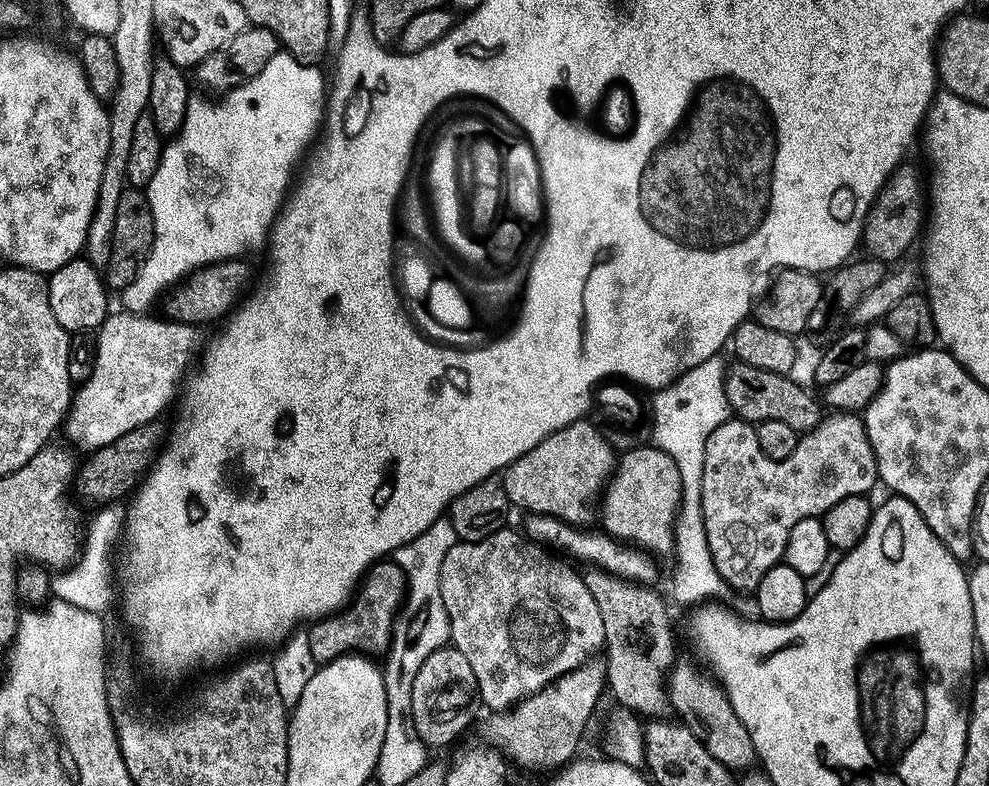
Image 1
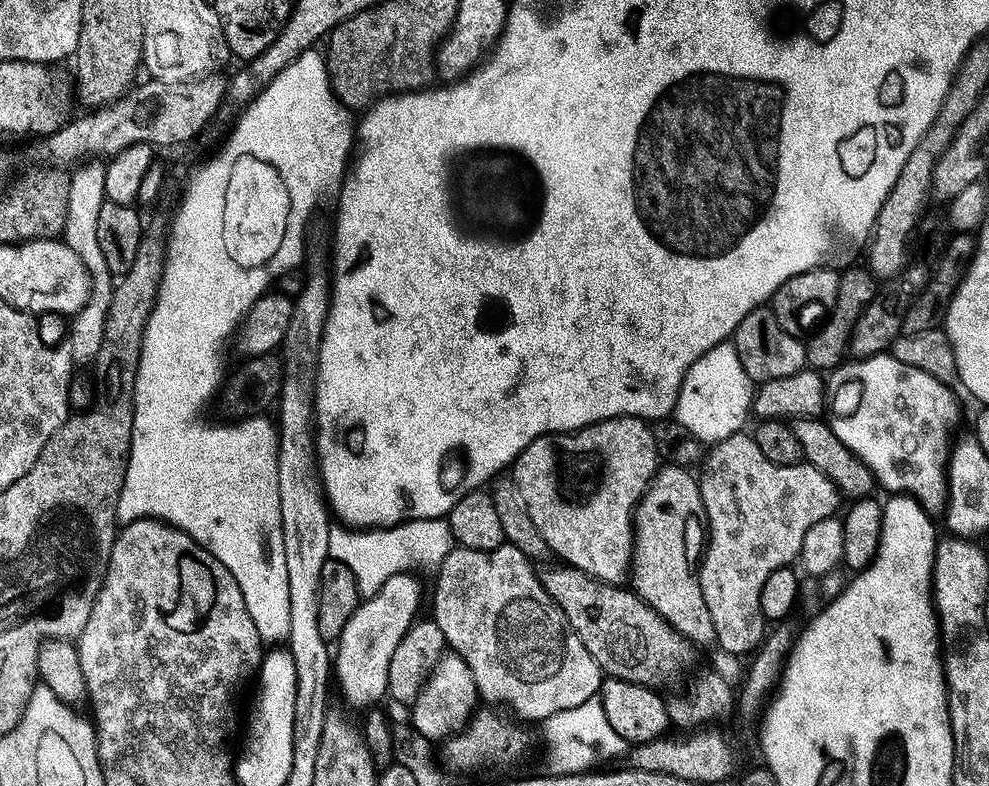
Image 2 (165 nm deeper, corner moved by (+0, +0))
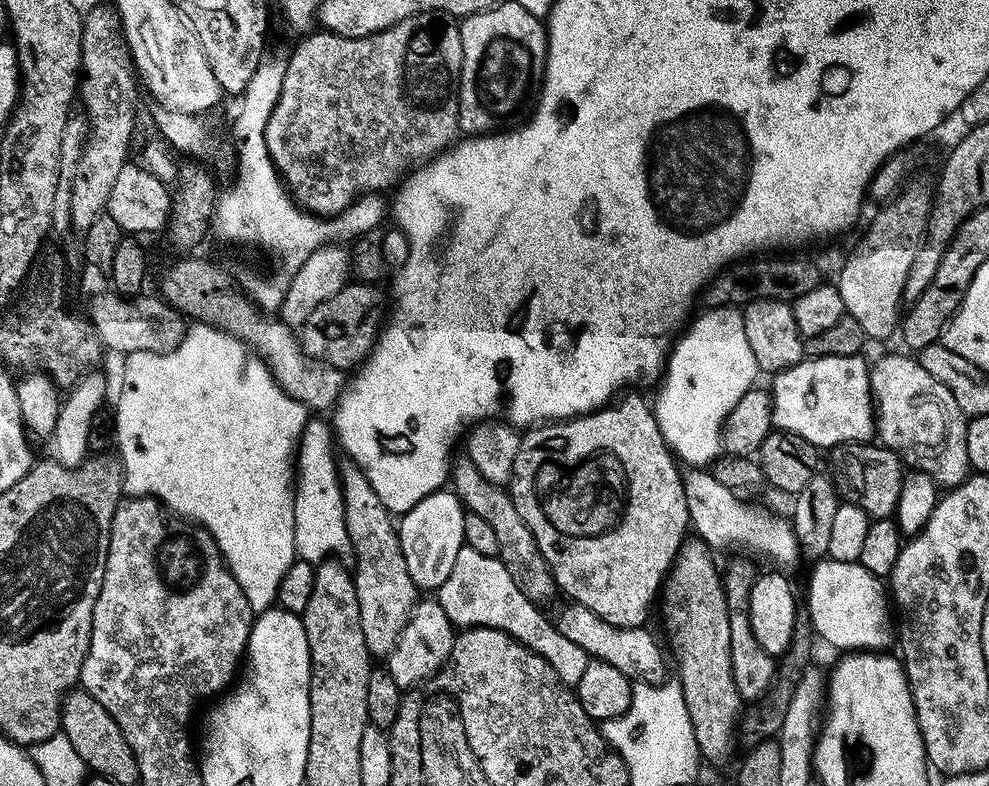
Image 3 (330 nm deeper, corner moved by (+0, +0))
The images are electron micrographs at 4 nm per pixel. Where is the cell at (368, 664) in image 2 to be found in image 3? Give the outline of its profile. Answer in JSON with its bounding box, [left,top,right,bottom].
[398,490,466,589]

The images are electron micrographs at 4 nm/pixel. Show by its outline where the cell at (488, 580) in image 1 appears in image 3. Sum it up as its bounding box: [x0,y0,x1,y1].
[436,545,590,686]

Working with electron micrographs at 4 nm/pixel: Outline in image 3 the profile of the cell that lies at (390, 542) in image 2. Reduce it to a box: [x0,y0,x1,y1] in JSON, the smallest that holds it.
[293,417,351,566]

